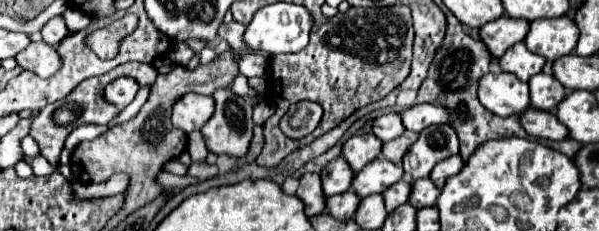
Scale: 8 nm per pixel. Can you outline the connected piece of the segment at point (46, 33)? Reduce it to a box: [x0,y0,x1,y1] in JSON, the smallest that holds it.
[42,16,66,46]

